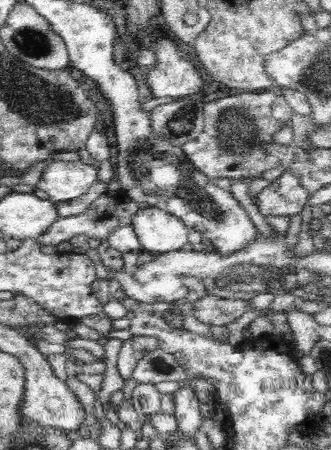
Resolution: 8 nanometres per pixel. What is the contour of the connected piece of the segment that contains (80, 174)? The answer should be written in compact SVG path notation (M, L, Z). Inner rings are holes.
M81 160L52 161L43 169L36 187L51 202L69 202L88 192L97 180L98 171L96 166L83 164Z

